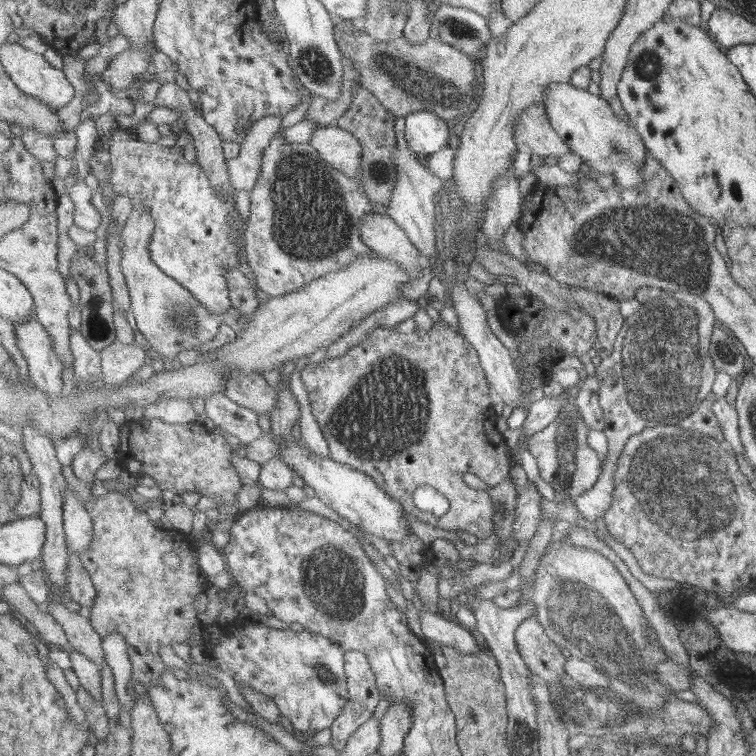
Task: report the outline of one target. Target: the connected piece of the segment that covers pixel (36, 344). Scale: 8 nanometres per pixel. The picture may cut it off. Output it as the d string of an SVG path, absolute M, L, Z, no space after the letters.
M34 318L25 324L14 324L15 334L19 339L19 347L29 363L29 374L51 398L59 398L63 390L63 369L61 356L53 348L53 340L45 327Z

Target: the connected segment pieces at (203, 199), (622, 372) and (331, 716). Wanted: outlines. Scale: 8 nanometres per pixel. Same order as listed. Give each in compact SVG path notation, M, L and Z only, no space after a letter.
M120 127L113 130L108 146L109 164L104 165L96 157L101 144L100 140L96 142L89 163L97 182L110 184L112 193L104 200L106 208L112 210L113 199L121 194L127 194L132 204L145 203L151 207L157 223L149 244L153 261L171 278L187 286L207 310L215 314L234 311L229 282L223 277L224 266L240 268L239 248L231 232L247 230L242 228L241 214L232 201L235 199L221 196L203 166L196 160L187 162L183 148L165 147L161 142L141 142L137 134L128 132L127 127Z
M662 292L661 296L642 305L639 312L629 316L625 326L620 330L613 352L604 358L596 367L595 374L602 381L599 402L606 415L606 433L609 442L609 455L603 459L603 468L595 487L575 500L576 509L586 520L596 524L604 518L607 509L614 500L614 491L618 462L632 437L655 426L675 426L682 419L689 419L695 410L703 406L711 390L715 390L715 382L719 382L719 371L715 368L709 342L713 336L713 328L720 324L719 314L715 314L715 306L711 306L697 294L682 292Z
M242 622L225 630L217 645L213 645L212 658L219 663L223 672L232 675L234 682L241 688L249 686L261 694L267 694L278 705L282 716L288 718L296 731L315 734L319 730L331 728L335 719L341 715L350 698L347 676L347 652L335 645L331 638L323 634L304 630L295 632L271 628L261 622Z

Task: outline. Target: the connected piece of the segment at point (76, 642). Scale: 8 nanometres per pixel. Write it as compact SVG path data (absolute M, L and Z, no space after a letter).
M50 599L43 607L65 629L69 650L81 650L102 670L106 662L103 637L91 625L90 617L71 612L63 600Z

